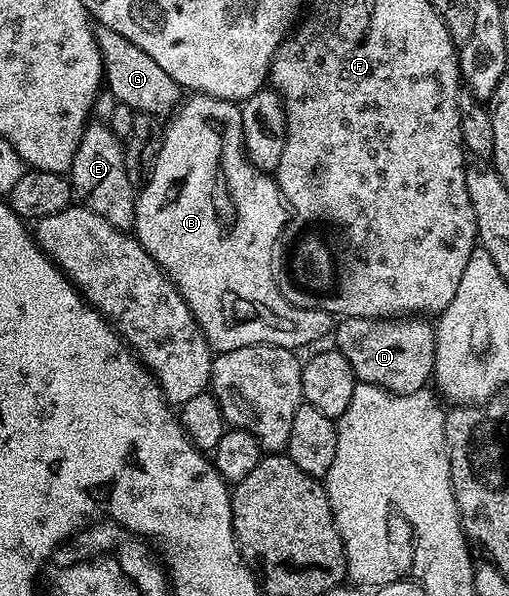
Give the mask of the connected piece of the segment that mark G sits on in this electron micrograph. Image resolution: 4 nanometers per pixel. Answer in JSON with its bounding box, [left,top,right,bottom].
[97,26,184,114]

